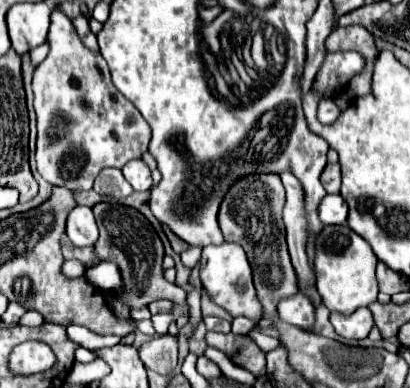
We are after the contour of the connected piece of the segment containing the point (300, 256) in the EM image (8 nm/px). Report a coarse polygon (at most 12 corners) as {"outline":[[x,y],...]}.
{"outline":[[284,172],[284,224],[298,286],[322,304],[306,256],[308,220],[300,180]]}

